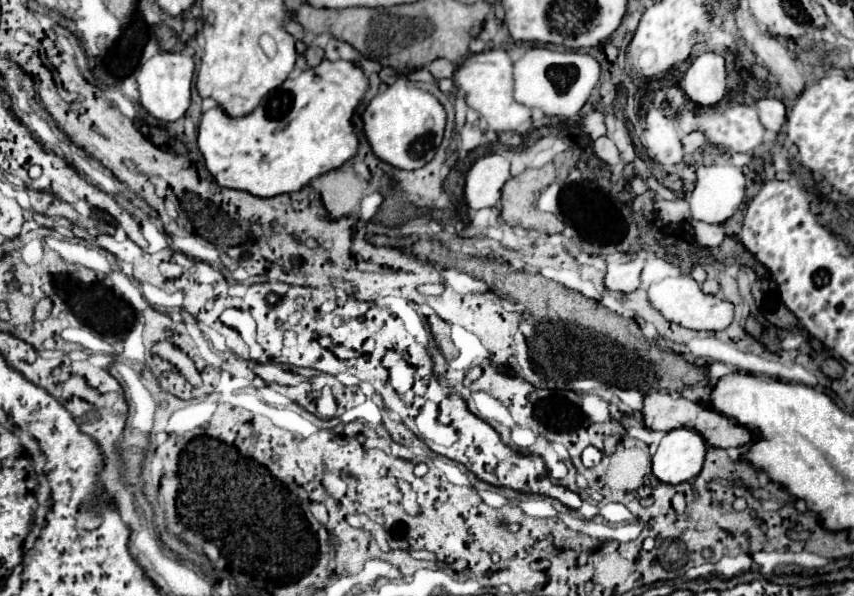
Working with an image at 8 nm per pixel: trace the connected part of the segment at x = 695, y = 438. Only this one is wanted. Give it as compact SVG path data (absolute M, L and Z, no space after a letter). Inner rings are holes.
M687 427L669 431L653 455L653 475L669 485L689 481L703 469L707 453L705 439Z

